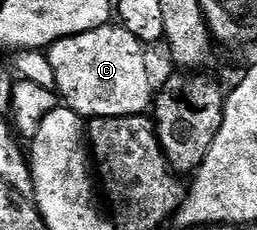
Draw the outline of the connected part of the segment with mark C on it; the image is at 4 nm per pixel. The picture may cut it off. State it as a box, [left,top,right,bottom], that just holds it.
[47,22,155,118]

